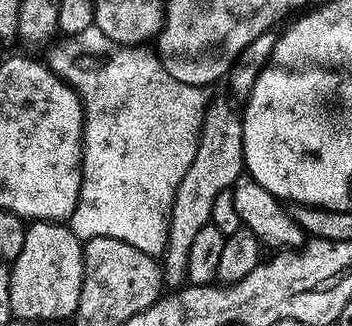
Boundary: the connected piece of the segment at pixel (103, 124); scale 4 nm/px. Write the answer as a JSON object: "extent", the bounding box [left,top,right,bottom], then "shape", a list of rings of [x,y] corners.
{"extent":[45,26,209,255],"shape":[[[96,26],[85,28],[85,32],[81,32],[72,38],[63,36],[58,40],[50,43],[52,46],[48,48],[47,55],[45,55],[46,64],[53,73],[64,78],[78,91],[85,107],[83,184],[79,193],[77,208],[71,213],[69,219],[70,228],[81,240],[96,238],[97,236],[109,236],[113,240],[125,240],[125,244],[133,244],[133,248],[141,248],[141,252],[146,254],[162,255],[163,249],[167,246],[167,229],[171,219],[173,200],[177,196],[177,188],[181,184],[181,180],[185,180],[185,172],[189,172],[189,164],[193,164],[193,156],[197,152],[199,133],[203,127],[203,113],[205,113],[209,105],[208,91],[202,86],[181,84],[181,80],[169,76],[169,72],[163,69],[162,62],[159,61],[154,53],[146,54],[143,51],[146,49],[143,48],[121,46],[119,43],[109,40],[109,36],[105,36],[105,32],[101,32]]]}

